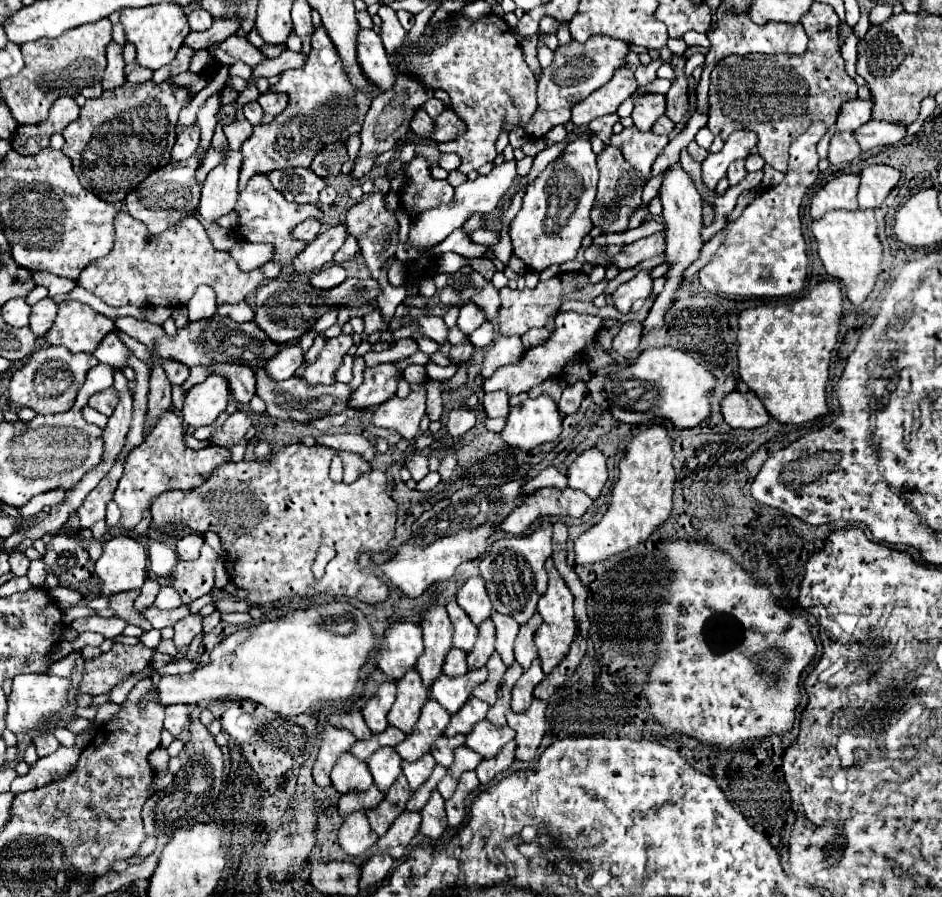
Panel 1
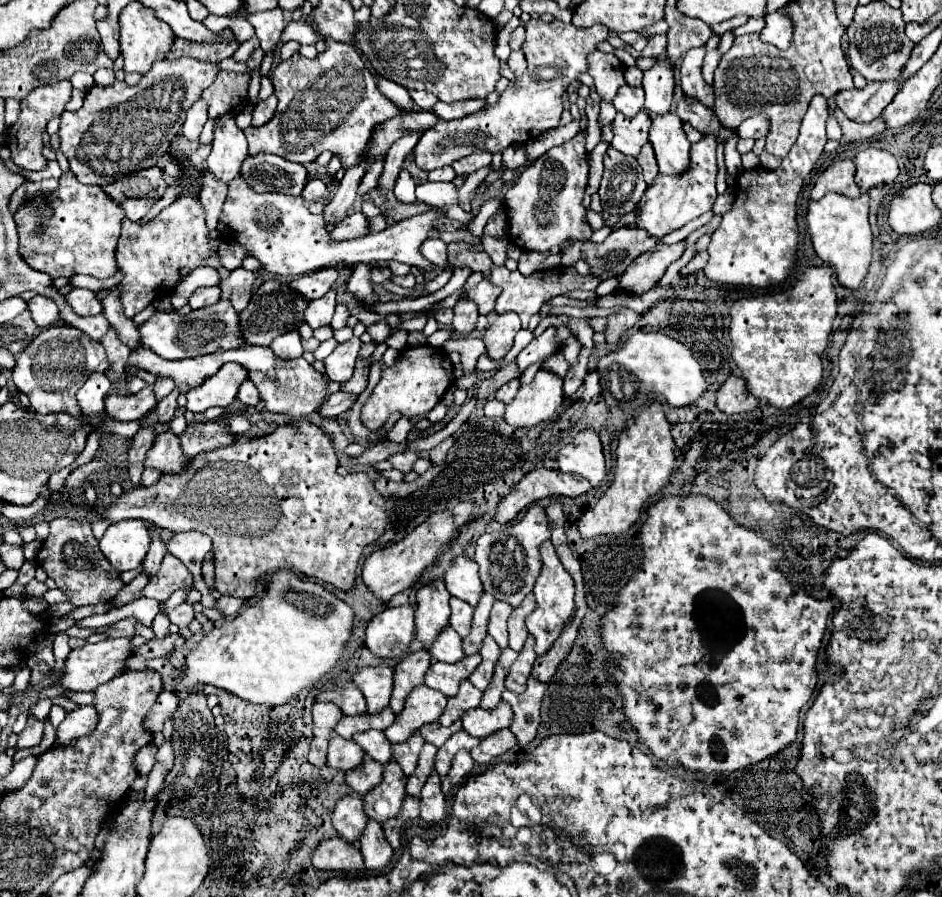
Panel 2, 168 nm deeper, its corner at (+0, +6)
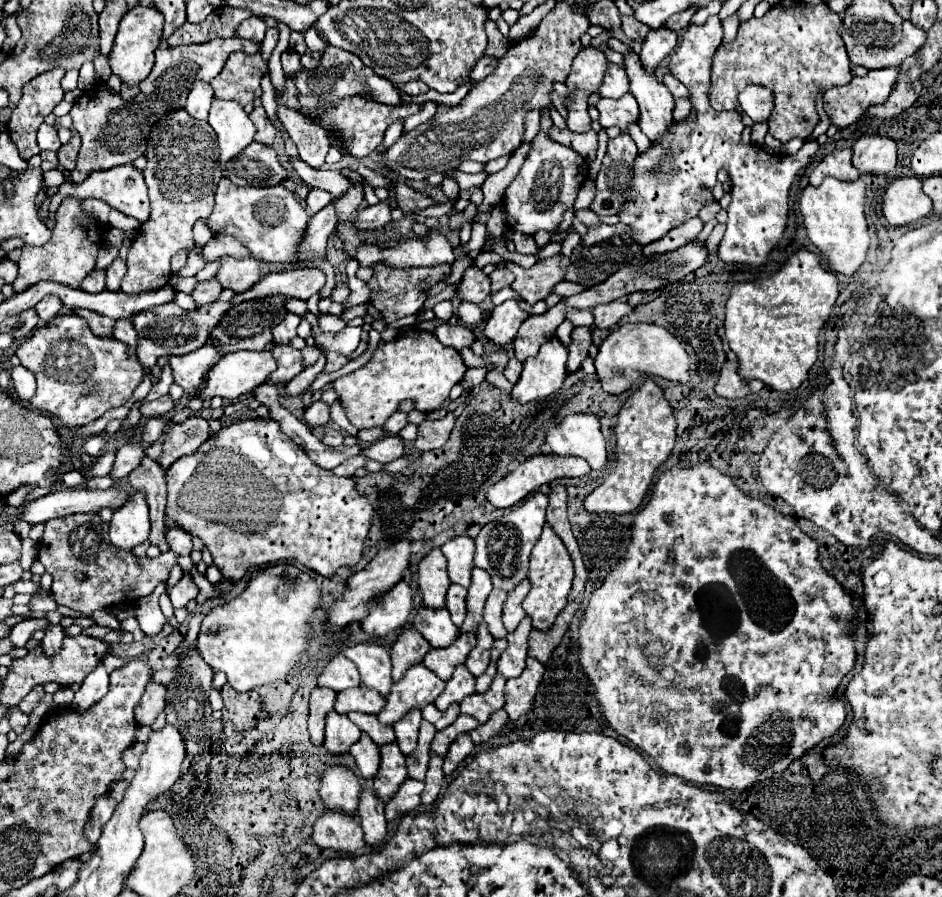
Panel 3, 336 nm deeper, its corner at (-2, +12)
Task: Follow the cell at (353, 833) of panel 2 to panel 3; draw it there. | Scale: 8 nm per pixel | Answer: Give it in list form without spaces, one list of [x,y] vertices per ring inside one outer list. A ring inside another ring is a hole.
[[[346,766],[328,768],[320,778],[320,798],[326,808],[342,808],[346,814],[356,816],[360,800],[360,782]]]

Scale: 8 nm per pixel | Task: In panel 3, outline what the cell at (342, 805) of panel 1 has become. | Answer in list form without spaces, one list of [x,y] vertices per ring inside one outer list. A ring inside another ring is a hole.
[[[362,734],[356,744],[352,744],[350,754],[356,760],[356,766],[364,778],[374,778],[380,766],[380,752],[378,746],[372,742],[368,734]]]

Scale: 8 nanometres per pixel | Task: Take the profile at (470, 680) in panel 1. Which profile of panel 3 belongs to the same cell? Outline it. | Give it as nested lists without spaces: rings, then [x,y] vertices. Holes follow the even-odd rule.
[[[460,632],[458,638],[448,648],[432,648],[424,656],[424,666],[436,672],[442,680],[448,680],[458,664],[464,664],[468,652],[476,646],[476,634]]]

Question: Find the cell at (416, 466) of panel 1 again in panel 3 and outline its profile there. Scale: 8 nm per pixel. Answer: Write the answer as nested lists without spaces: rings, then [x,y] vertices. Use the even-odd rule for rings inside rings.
[[[382,436],[378,442],[368,444],[362,448],[362,456],[378,462],[392,462],[396,458],[402,458],[404,444],[398,436]]]

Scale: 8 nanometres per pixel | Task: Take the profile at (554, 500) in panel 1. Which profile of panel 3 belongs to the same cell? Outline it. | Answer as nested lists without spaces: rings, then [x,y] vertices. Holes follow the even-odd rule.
[[[538,454],[538,456],[530,456],[526,462],[522,462],[514,472],[510,472],[506,478],[502,478],[498,484],[494,484],[492,488],[488,488],[488,500],[496,506],[496,508],[510,508],[514,504],[518,504],[522,498],[526,498],[532,490],[536,490],[538,486],[556,480],[556,478],[578,478],[578,476],[586,476],[590,472],[590,466],[584,458],[578,456],[556,456],[556,454]]]

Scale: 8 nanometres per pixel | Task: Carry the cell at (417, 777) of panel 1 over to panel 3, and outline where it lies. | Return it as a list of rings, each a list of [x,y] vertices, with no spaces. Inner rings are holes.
[[[410,710],[406,712],[406,716],[402,716],[402,720],[398,720],[392,728],[396,732],[396,742],[402,750],[402,754],[406,756],[408,752],[412,752],[412,748],[416,746],[416,736],[418,736],[418,728],[420,728],[420,710]]]

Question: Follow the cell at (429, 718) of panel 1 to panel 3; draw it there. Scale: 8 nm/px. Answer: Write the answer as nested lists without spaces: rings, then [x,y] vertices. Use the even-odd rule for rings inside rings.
[[[418,662],[412,668],[408,668],[408,672],[404,672],[402,680],[392,684],[390,694],[386,696],[386,704],[376,716],[382,724],[392,726],[410,708],[422,708],[428,702],[434,702],[442,690],[444,682],[422,662]]]

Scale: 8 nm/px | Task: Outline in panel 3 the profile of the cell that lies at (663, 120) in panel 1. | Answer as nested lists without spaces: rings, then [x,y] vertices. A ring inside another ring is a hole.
[[[664,26],[650,30],[644,38],[640,60],[642,60],[644,68],[648,68],[648,72],[654,72],[658,62],[664,60],[674,48],[676,48],[676,32],[664,28]]]

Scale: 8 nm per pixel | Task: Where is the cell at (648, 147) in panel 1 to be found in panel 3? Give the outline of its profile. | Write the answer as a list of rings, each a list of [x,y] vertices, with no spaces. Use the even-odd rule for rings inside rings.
[[[626,92],[618,100],[602,98],[596,104],[596,108],[600,112],[600,120],[598,122],[602,124],[602,128],[618,126],[622,132],[626,132],[628,130],[628,124],[630,122],[636,122],[636,116],[640,114],[638,112],[638,104],[636,104],[636,98],[630,92]]]

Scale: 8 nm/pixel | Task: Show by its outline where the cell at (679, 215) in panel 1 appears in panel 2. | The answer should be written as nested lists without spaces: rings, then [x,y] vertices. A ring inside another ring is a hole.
[[[678,114],[650,116],[650,144],[654,146],[662,176],[682,176],[690,170],[690,142]]]

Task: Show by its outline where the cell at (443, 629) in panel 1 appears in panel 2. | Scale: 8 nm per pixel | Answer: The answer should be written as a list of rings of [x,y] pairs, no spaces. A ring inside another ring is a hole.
[[[434,580],[426,584],[416,594],[416,638],[422,648],[428,650],[430,644],[440,636],[440,632],[448,626],[450,618],[450,592],[446,590],[442,580]]]

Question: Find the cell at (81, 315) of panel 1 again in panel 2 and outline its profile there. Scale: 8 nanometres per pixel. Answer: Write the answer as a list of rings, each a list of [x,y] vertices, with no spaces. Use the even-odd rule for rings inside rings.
[[[80,288],[80,290],[72,290],[70,294],[66,294],[66,304],[72,306],[72,310],[78,316],[98,316],[102,312],[102,304],[96,298],[96,294],[88,288]]]

